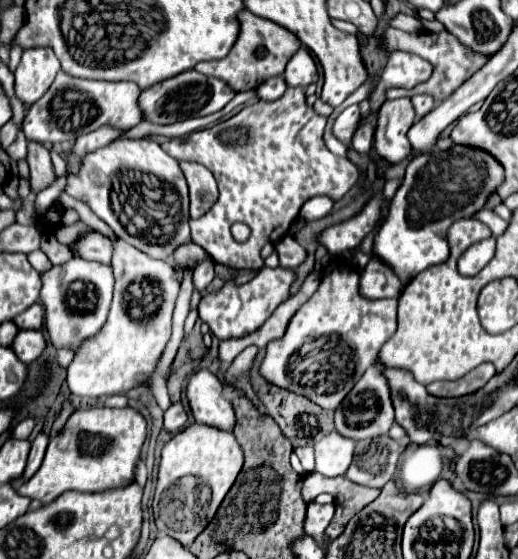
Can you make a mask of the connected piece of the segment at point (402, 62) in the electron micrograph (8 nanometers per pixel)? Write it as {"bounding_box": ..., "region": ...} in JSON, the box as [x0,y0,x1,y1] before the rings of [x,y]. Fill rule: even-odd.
{"bounding_box":[370,50,432,114],"region":[[[394,50],[388,56],[388,64],[382,72],[382,78],[374,92],[370,94],[372,112],[378,114],[380,106],[386,100],[386,90],[390,88],[412,88],[420,82],[426,82],[432,76],[432,64],[412,52],[398,52]]]}

